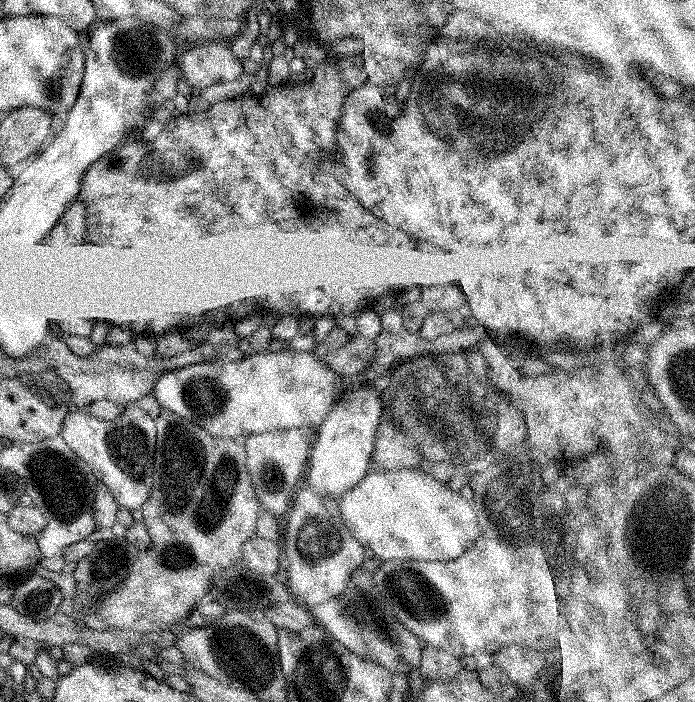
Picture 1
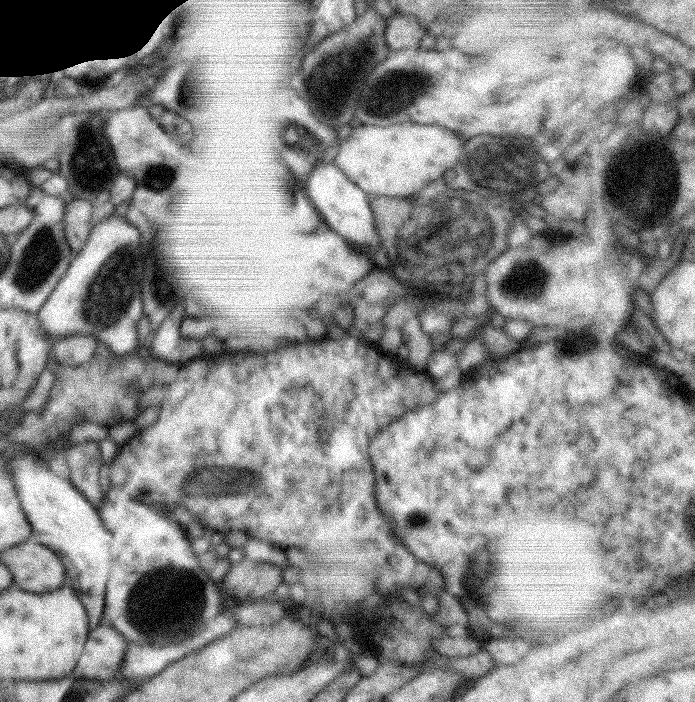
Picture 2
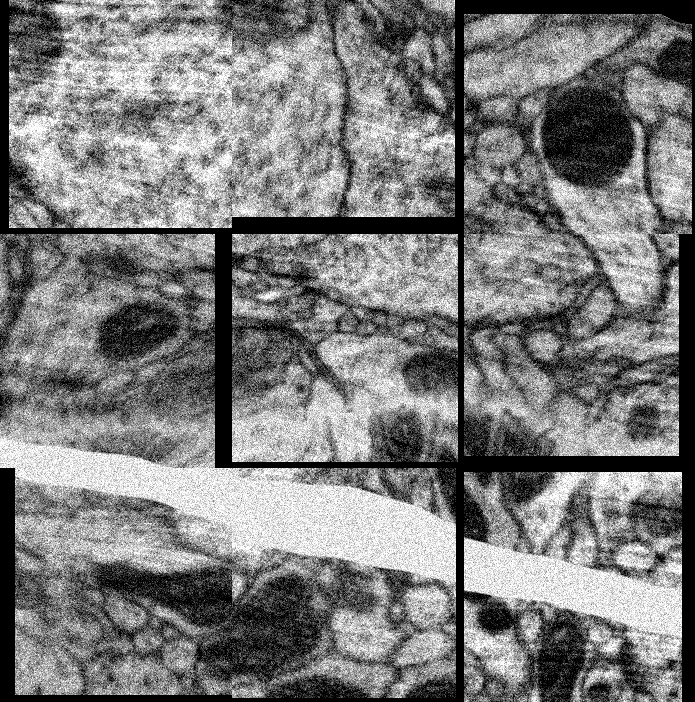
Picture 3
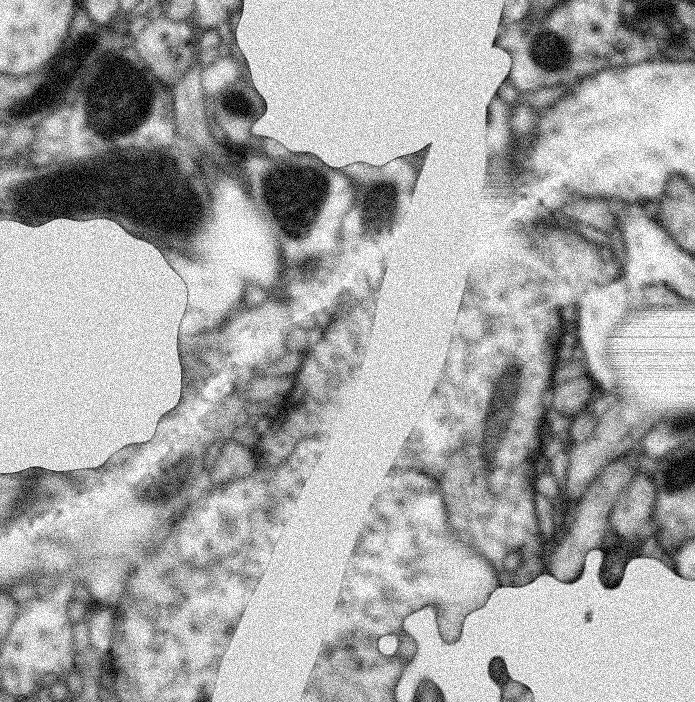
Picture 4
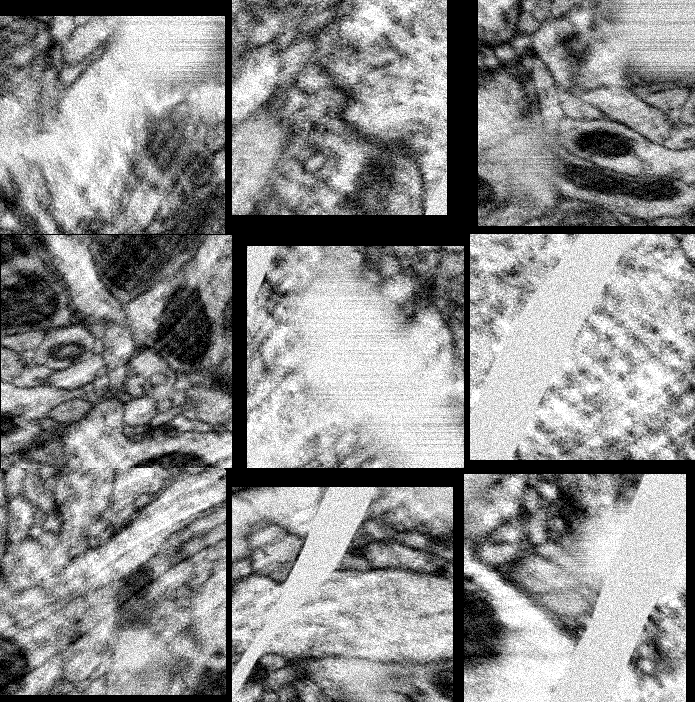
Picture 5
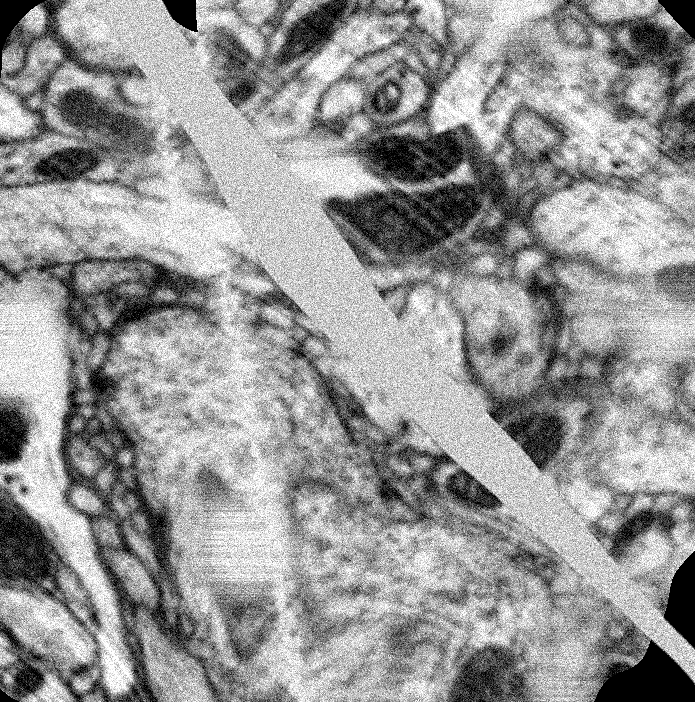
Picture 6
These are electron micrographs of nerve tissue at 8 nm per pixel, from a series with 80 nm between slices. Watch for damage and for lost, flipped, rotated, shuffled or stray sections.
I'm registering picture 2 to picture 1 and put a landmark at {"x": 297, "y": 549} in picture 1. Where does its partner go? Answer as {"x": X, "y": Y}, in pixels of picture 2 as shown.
{"x": 284, "y": 138}

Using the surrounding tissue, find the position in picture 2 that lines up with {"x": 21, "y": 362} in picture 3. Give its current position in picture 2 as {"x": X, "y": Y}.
{"x": 612, "y": 244}

